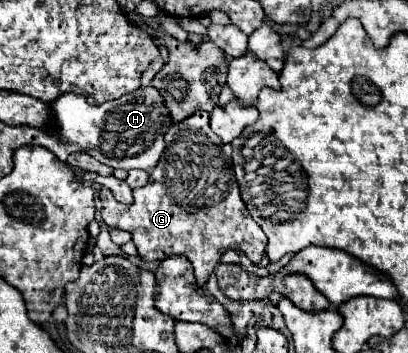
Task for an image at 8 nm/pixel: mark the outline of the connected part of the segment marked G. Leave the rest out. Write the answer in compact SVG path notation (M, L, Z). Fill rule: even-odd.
M197 111L195 115L187 117L185 121L173 123L169 131L165 133L167 147L163 153L163 159L155 167L157 173L151 173L151 179L145 187L135 189L135 203L127 205L121 209L121 203L115 199L109 199L107 209L101 213L101 219L105 225L129 231L133 235L133 243L137 245L139 257L143 261L163 261L173 255L185 255L193 269L195 269L195 279L197 287L203 287L213 273L215 265L219 263L221 255L229 249L245 253L251 263L259 265L263 255L265 255L265 245L267 237L263 229L253 221L249 215L245 203L239 197L239 187L235 181L233 173L233 163L231 163L231 145L225 145L209 127L209 113Z

